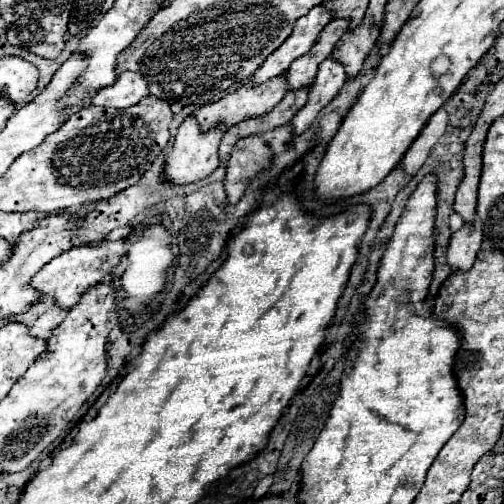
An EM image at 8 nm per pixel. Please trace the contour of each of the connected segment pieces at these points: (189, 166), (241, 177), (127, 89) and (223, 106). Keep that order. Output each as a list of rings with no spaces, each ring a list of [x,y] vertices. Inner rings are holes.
[[[189,115],[177,129],[173,151],[165,163],[165,177],[173,183],[193,183],[207,177],[219,165],[219,141],[227,129],[201,133]]]
[[[253,135],[253,137],[243,137],[241,141],[237,141],[237,147],[233,147],[231,157],[229,157],[229,165],[225,169],[225,193],[231,205],[235,205],[243,191],[247,181],[261,169],[265,169],[271,161],[269,153],[269,145],[265,141],[261,141],[261,137]]]
[[[125,71],[117,77],[113,87],[101,89],[97,97],[93,97],[91,105],[103,105],[103,107],[131,107],[135,105],[141,97],[147,97],[147,81],[133,71]]]
[[[281,73],[281,77],[271,77],[265,85],[251,85],[251,81],[243,81],[235,89],[225,91],[219,101],[199,107],[193,115],[203,131],[211,129],[219,121],[235,125],[243,119],[269,113],[285,97],[285,93],[285,73]]]

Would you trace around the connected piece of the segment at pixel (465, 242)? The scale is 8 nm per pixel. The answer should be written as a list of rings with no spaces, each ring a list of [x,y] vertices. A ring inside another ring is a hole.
[[[463,225],[457,233],[451,235],[447,249],[447,265],[457,271],[469,271],[481,247],[481,241],[483,233],[479,225]]]

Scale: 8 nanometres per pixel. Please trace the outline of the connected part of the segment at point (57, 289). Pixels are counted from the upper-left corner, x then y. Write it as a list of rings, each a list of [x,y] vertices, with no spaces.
[[[99,241],[95,245],[79,245],[51,259],[31,281],[33,289],[41,293],[41,297],[51,297],[55,305],[61,309],[71,309],[81,293],[97,281],[107,279],[117,265],[117,241]]]

